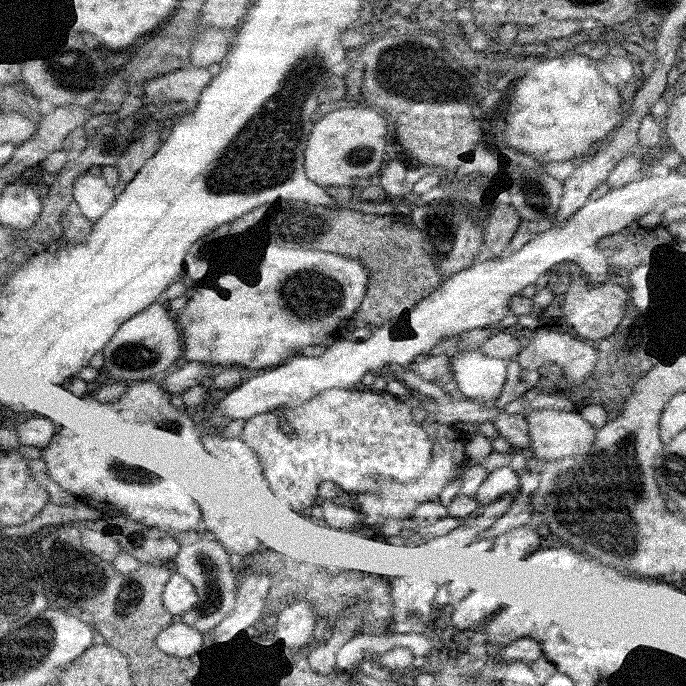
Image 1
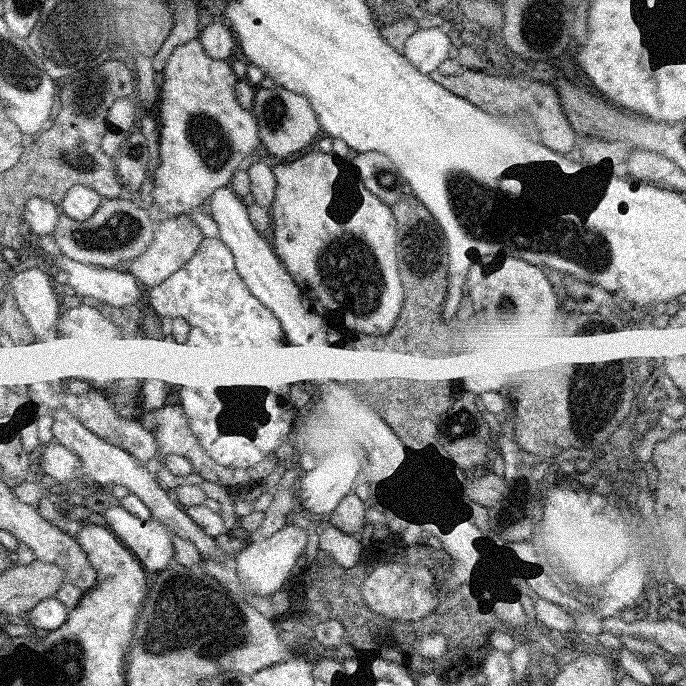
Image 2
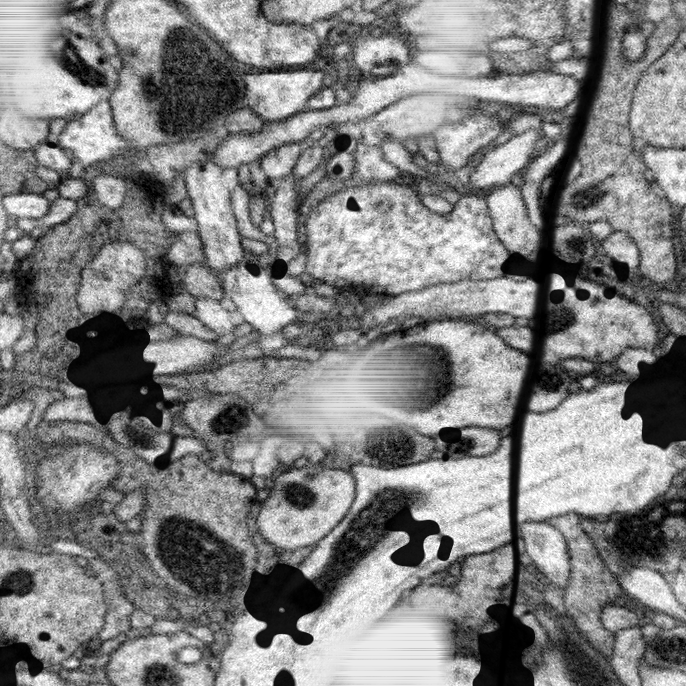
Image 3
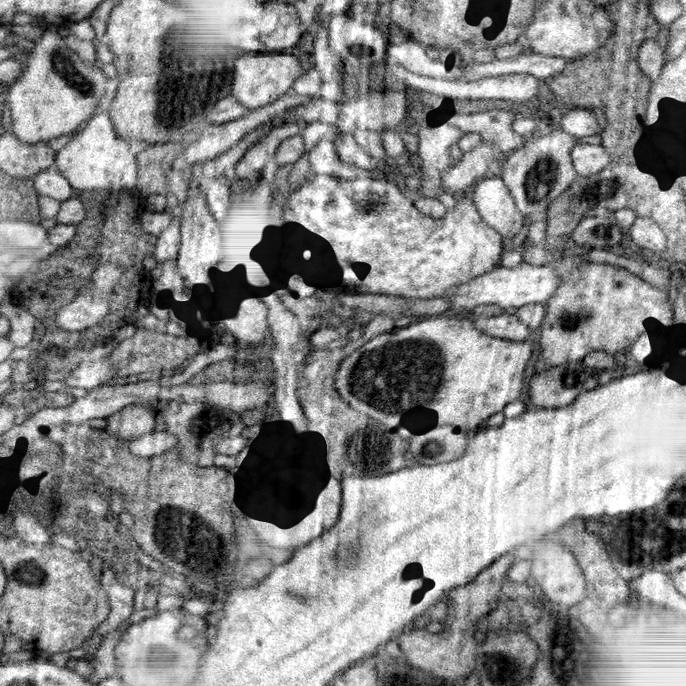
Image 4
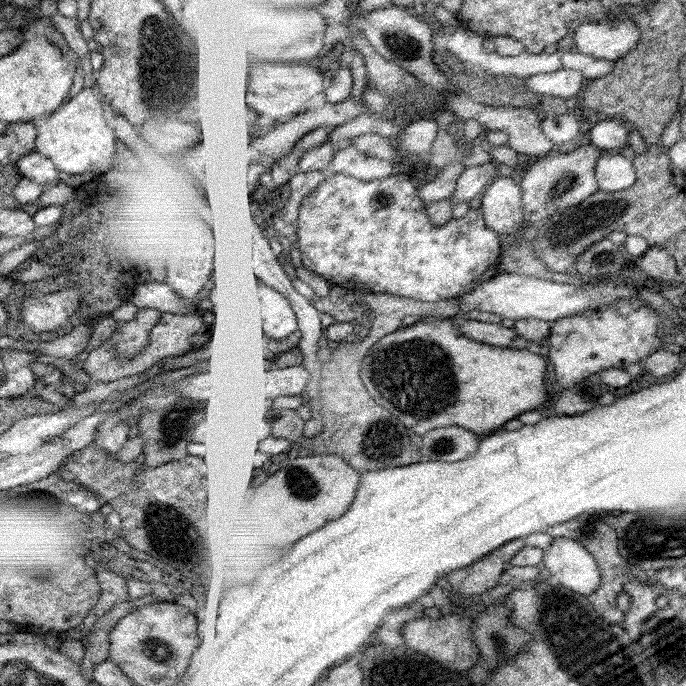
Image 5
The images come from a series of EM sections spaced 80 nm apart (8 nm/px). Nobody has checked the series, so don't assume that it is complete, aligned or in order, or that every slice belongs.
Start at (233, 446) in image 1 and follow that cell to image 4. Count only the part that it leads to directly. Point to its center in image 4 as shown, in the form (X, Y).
(499, 210)

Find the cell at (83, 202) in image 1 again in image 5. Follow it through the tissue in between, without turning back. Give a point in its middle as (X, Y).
(574, 568)

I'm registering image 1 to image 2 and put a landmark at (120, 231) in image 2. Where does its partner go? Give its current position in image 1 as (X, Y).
(207, 564)

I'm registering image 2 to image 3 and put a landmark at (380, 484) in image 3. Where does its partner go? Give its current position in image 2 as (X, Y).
(464, 234)

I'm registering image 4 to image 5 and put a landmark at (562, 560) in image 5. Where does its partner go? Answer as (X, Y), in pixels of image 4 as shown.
(552, 572)

